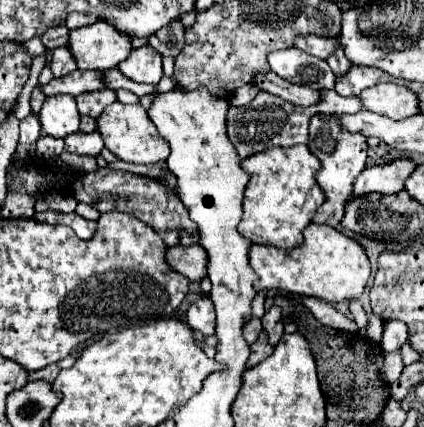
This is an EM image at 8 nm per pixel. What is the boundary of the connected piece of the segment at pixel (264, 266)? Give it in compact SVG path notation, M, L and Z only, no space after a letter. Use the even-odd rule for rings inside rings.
M308 224L304 242L294 250L278 250L274 246L252 244L250 266L260 278L260 290L286 290L292 294L314 296L330 304L350 302L358 298L370 280L370 260L364 246L328 224Z

